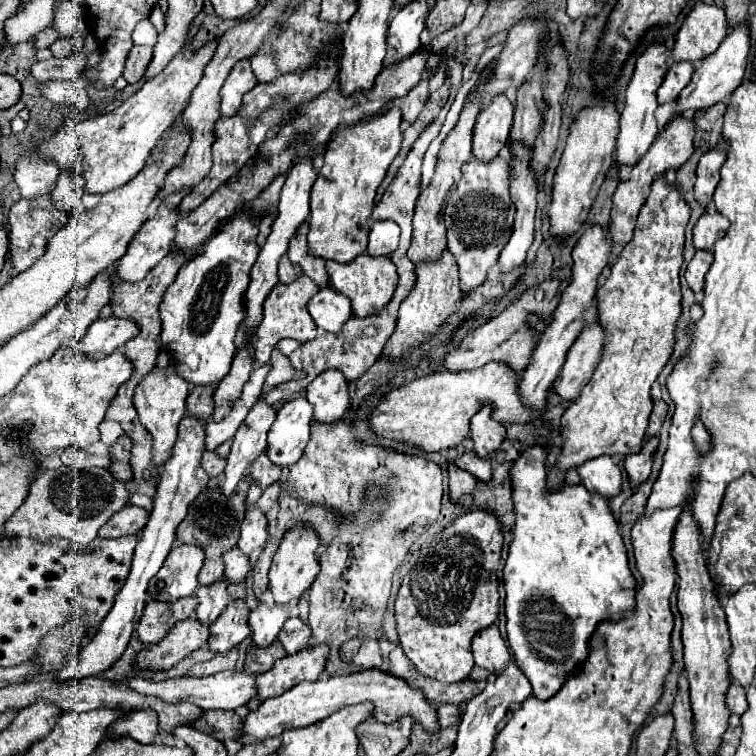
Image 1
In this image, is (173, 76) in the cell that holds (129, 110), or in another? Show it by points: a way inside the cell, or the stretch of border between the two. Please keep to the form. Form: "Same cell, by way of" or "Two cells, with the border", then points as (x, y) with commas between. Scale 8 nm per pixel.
Same cell, by way of (136, 109)

